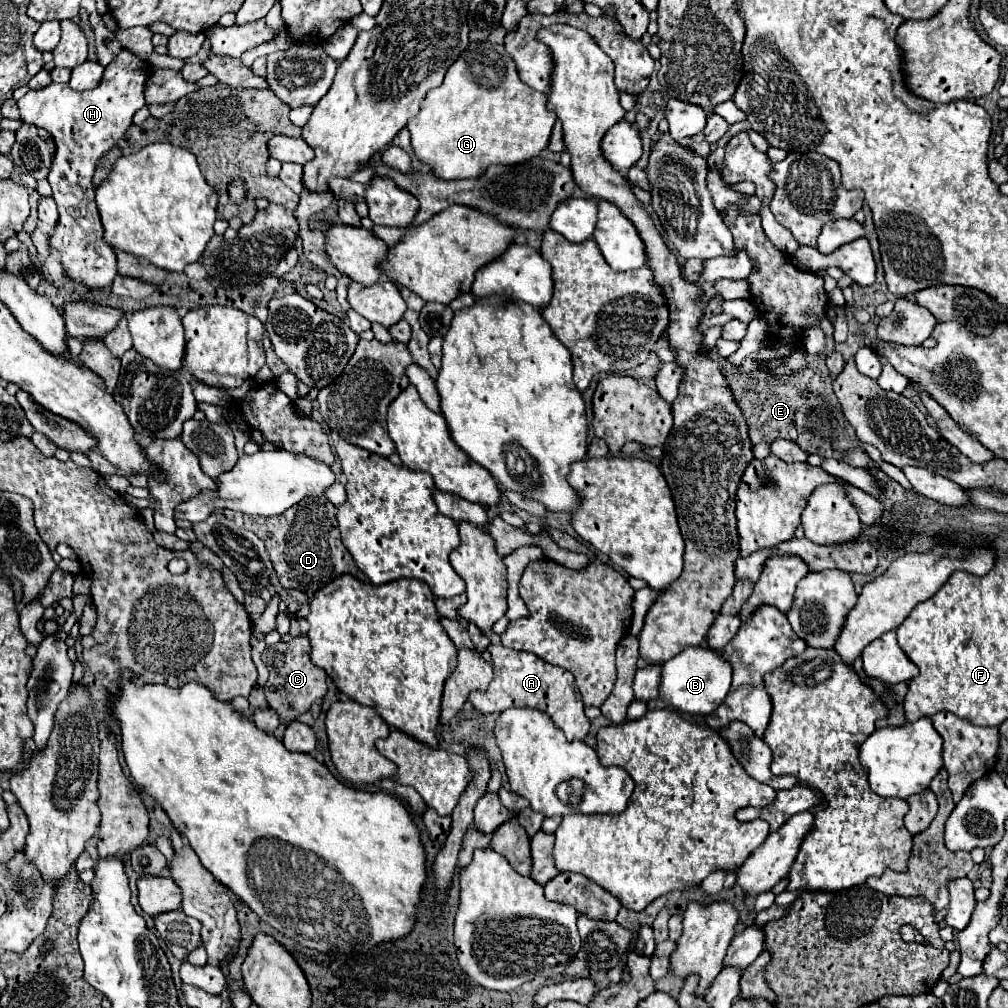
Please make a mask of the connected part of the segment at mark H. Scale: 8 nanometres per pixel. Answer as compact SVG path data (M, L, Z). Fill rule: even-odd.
M121 49L121 53L115 57L115 61L111 61L105 67L105 73L103 73L103 79L101 79L99 87L95 87L91 91L77 93L67 83L51 83L43 89L29 91L27 95L23 95L17 101L21 119L25 123L33 123L37 127L47 129L53 135L55 145L57 145L47 181L53 189L53 199L59 207L59 221L55 225L55 231L49 235L47 243L61 253L61 265L63 265L67 277L75 279L75 281L81 281L89 289L105 289L107 285L111 285L111 281L117 275L115 251L107 243L103 243L103 227L101 227L101 219L99 219L97 205L95 205L93 173L97 169L99 159L107 151L111 151L111 147L115 147L115 143L131 127L131 119L133 119L135 111L139 111L145 105L145 83L147 83L147 79L149 79L149 63L143 61L141 57L137 57L135 53L131 53L127 49Z

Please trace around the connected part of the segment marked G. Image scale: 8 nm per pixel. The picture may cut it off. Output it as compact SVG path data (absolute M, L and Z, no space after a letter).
M489 41L469 43L467 51L449 67L445 81L427 93L421 111L407 125L415 157L437 179L473 179L479 177L491 163L515 165L537 157L547 145L557 115L547 111L547 95L525 85L515 69L513 59L505 53L503 45Z

